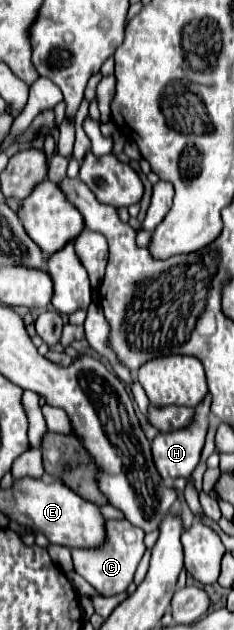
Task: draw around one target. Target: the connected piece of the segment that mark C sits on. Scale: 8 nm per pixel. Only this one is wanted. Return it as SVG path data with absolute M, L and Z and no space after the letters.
M105 519L105 539L99 547L71 547L71 559L75 571L99 593L99 595L117 595L127 591L129 583L133 583L133 575L137 565L145 553L143 545L145 533L131 525L127 519Z

